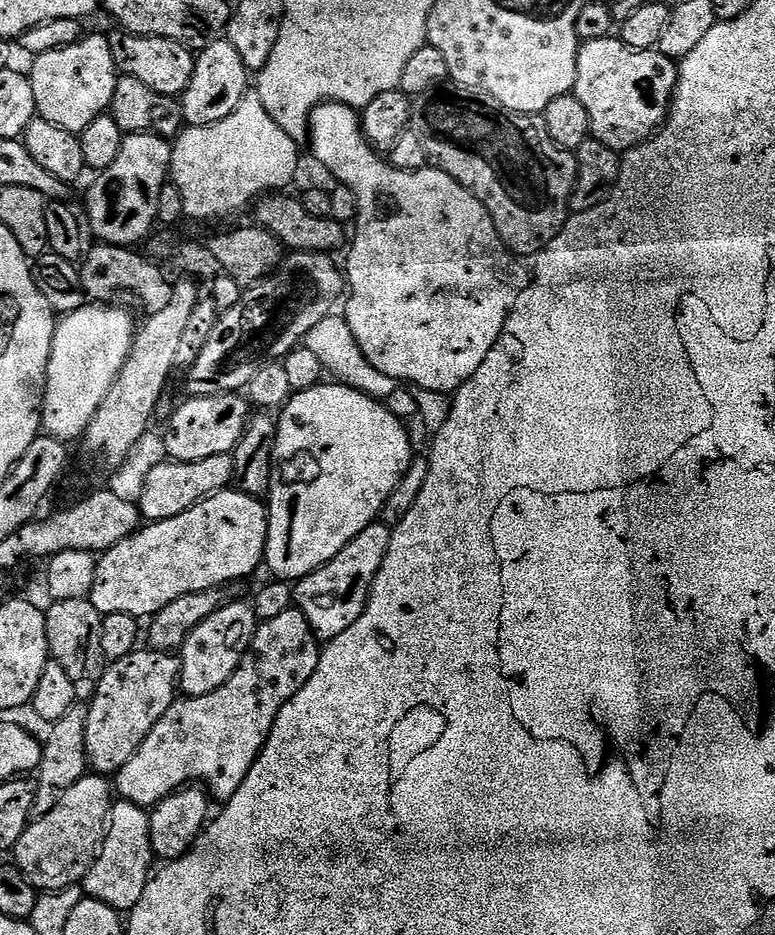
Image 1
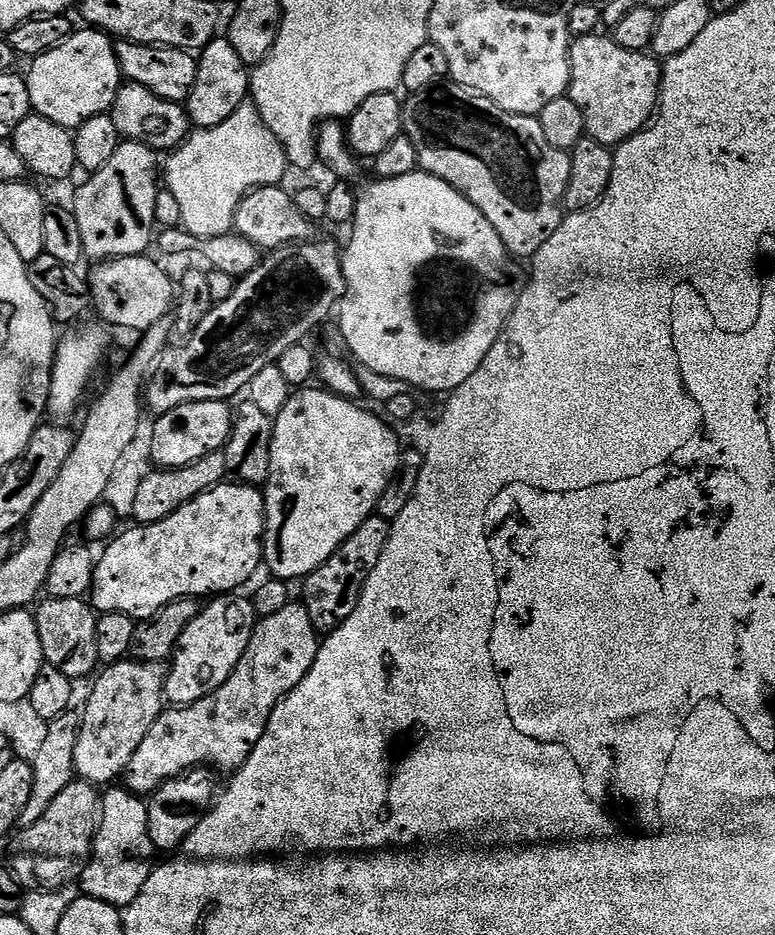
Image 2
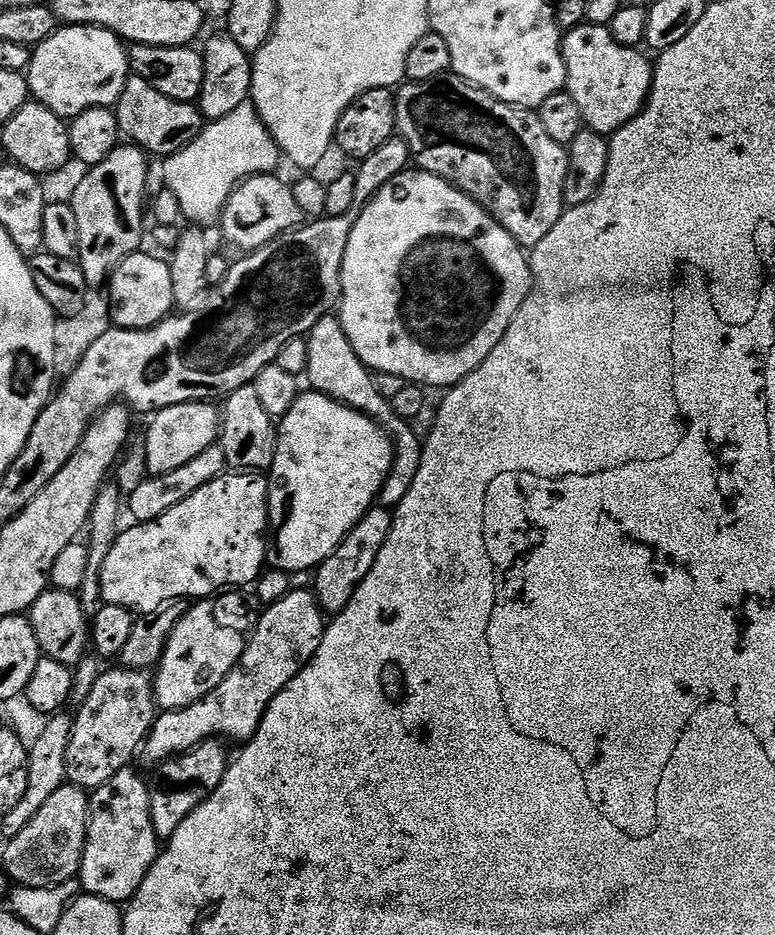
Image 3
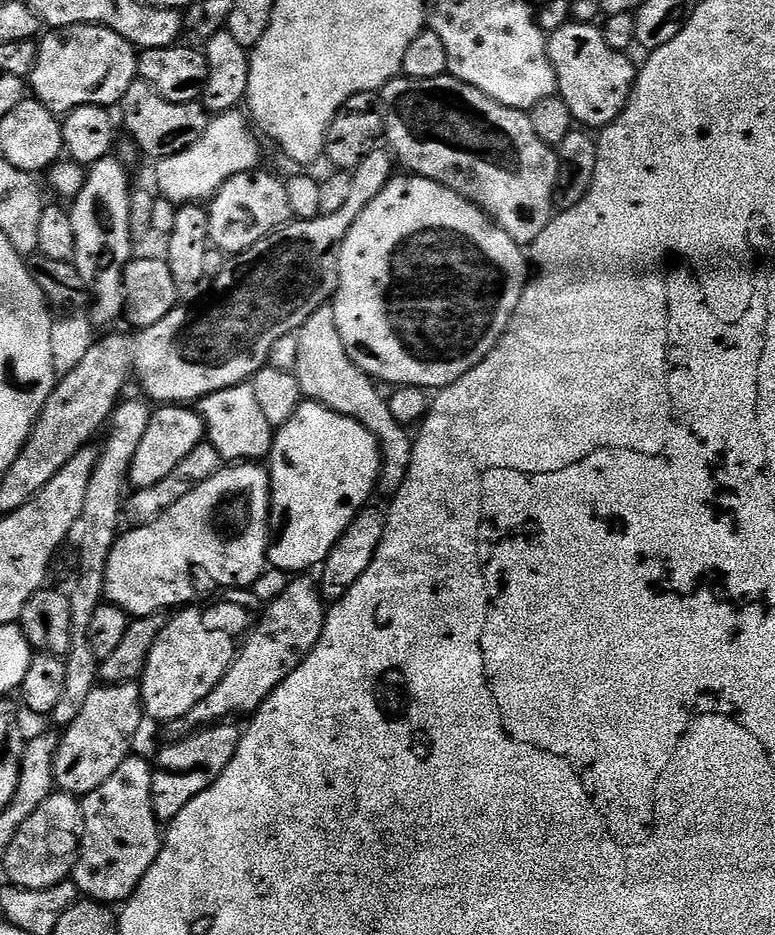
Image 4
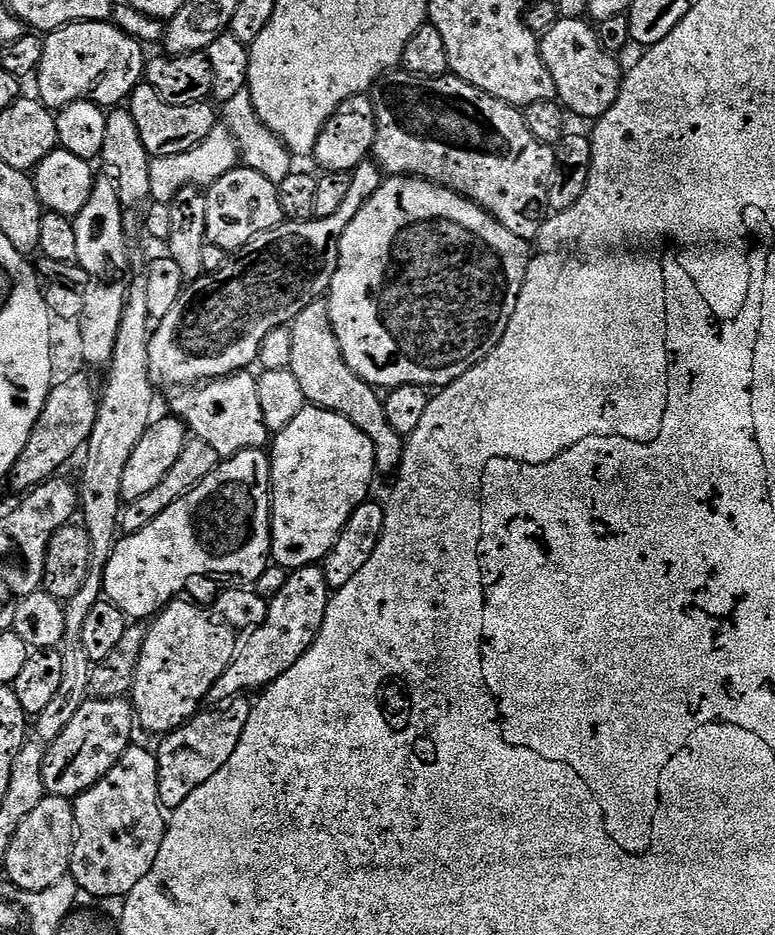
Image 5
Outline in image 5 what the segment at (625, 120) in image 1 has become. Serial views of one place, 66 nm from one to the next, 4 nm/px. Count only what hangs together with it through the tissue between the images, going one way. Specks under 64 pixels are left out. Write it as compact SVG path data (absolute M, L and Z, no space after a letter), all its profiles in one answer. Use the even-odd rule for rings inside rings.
M561 19L543 32L539 42L542 62L546 70L550 70L550 78L554 78L559 103L571 115L573 112L576 116L585 116L588 122L595 122L610 110L610 106L614 106L620 93L622 67L616 61L619 59L604 49L596 37L596 28L587 19Z

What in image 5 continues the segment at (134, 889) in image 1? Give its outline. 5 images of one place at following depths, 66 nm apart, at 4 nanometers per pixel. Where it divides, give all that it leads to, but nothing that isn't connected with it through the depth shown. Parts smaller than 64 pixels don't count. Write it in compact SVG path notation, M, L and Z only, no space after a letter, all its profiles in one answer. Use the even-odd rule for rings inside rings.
M130 746L114 762L114 766L90 790L75 797L76 810L76 845L72 851L70 875L76 880L81 893L89 892L92 896L117 896L123 898L150 874L158 850L162 850L166 812L160 807L158 798L158 762L151 747L136 748Z

